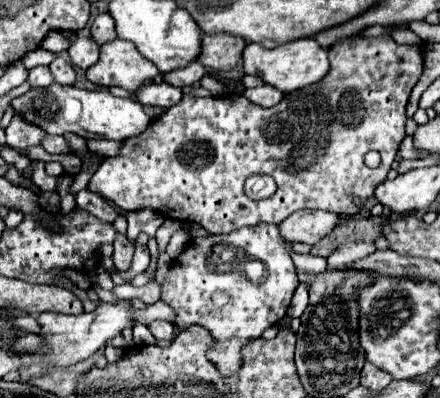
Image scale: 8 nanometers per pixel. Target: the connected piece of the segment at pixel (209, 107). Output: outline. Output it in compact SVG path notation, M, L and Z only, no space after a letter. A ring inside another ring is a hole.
M391 36L349 38L329 48L329 64L331 68L321 82L285 94L273 108L257 106L243 95L195 98L185 94L177 106L153 120L141 136L125 140L119 156L105 158L93 174L89 190L121 210L153 208L165 218L195 222L211 234L229 234L261 222L281 224L281 220L303 208L345 216L357 214L359 206L353 204L353 196L367 202L375 194L375 188L387 178L397 148L405 138L405 106L423 72L423 48L397 44ZM371 150L381 154L381 166L377 168L365 164L365 154ZM251 174L275 176L277 192L265 200L245 196L243 182Z

